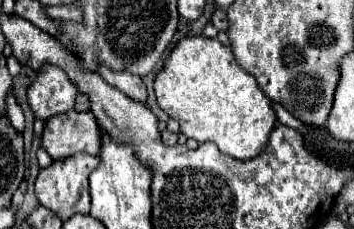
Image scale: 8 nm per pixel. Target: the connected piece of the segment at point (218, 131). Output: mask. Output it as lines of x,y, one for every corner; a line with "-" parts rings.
203,35
181,39
165,61
165,67
155,77
155,97
159,107
173,119
179,121
181,133
197,139
199,143
211,141
221,153
235,159
253,159
265,149
269,133
275,125
275,113
271,109
269,97
261,91
253,75
245,73
239,63
235,63
233,51
227,49
219,39
207,39

